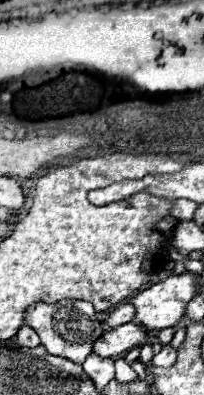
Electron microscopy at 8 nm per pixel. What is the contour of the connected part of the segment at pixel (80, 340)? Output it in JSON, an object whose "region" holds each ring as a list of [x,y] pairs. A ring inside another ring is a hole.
{"region":[[[62,300],[56,304],[38,302],[28,308],[26,324],[36,330],[42,344],[46,346],[48,354],[68,358],[76,364],[82,364],[86,360],[86,356],[92,352],[94,342],[104,332],[100,314],[94,310],[94,306],[90,302],[82,302],[82,300]]]}

